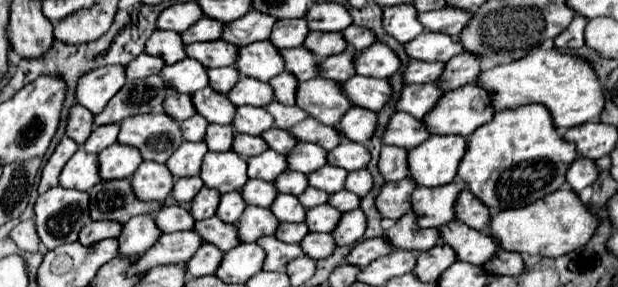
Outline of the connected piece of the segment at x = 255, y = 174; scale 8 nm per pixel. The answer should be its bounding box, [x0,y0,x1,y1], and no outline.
[247,149,287,181]

